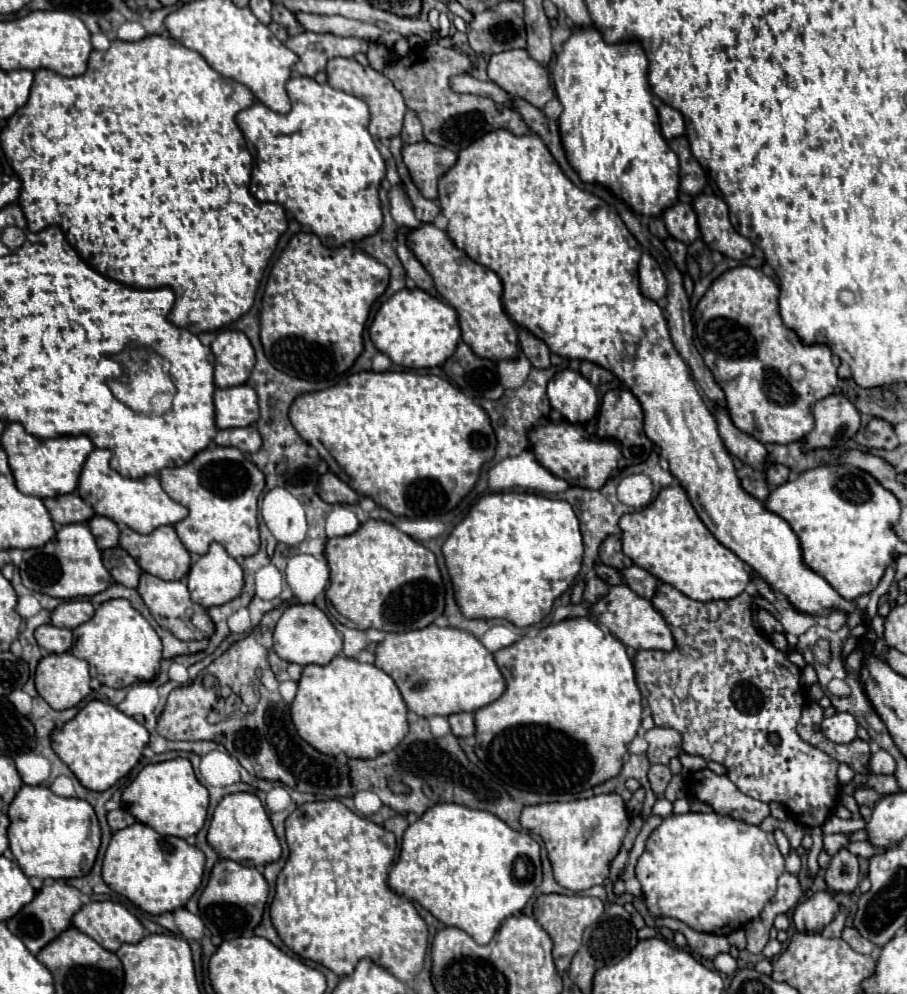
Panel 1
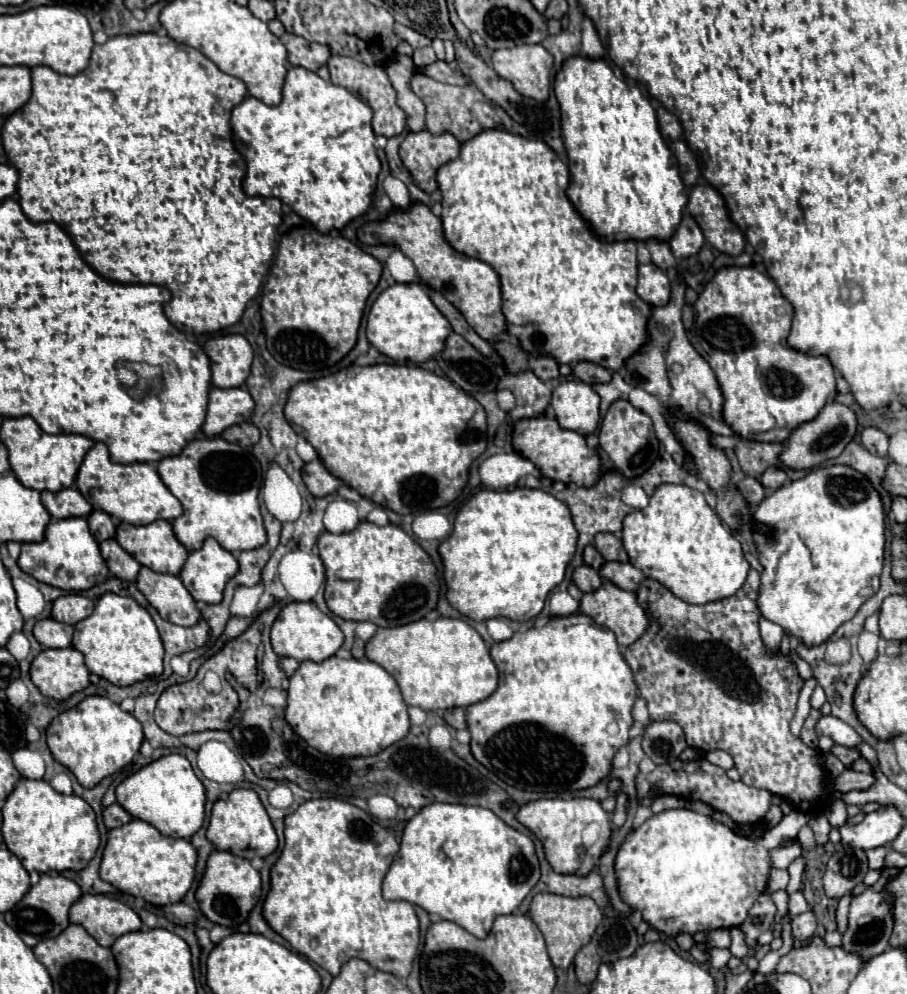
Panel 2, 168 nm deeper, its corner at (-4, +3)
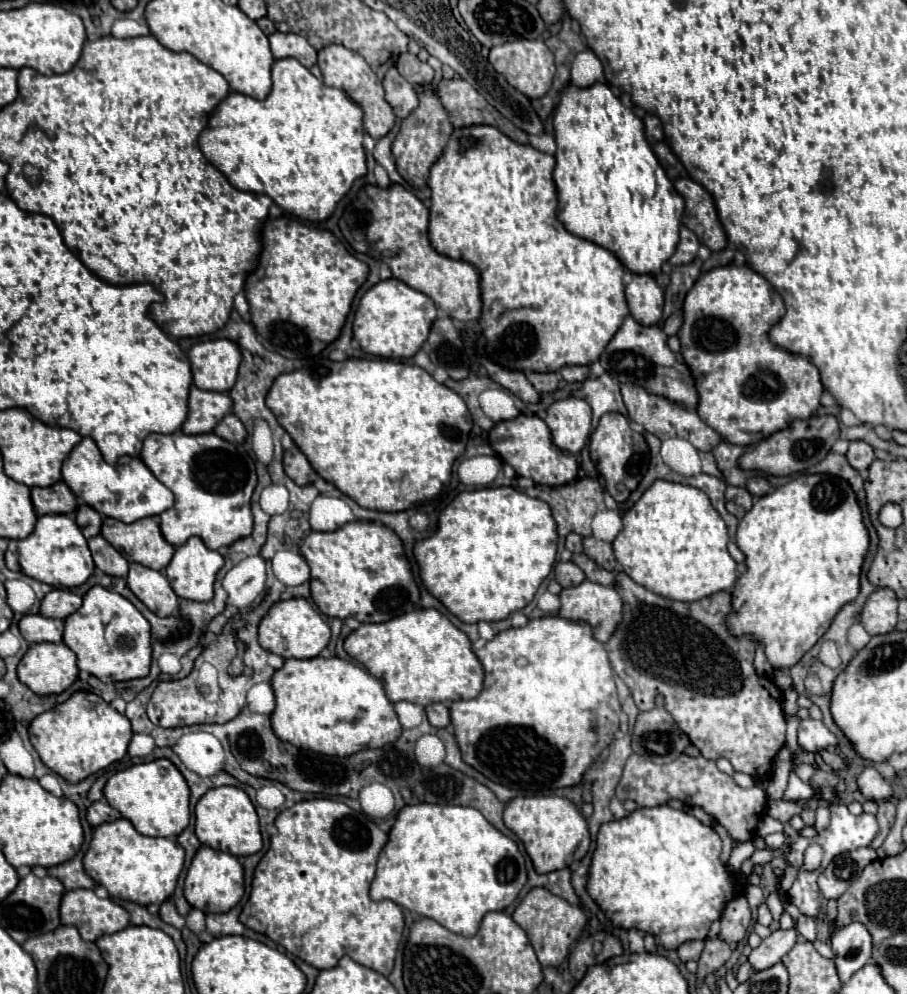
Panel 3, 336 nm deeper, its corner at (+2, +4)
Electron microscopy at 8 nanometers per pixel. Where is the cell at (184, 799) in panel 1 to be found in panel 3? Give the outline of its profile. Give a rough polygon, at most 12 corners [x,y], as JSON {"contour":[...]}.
{"contour":[[168,759],[118,771],[104,797],[138,833],[178,837],[190,789]]}

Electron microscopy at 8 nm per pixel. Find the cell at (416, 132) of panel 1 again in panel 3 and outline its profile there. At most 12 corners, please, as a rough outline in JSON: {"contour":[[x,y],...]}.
{"contour":[[396,67],[384,77],[386,101],[404,119],[418,95]]}

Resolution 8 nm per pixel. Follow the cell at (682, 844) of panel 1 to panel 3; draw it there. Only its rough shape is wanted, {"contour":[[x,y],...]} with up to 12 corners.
{"contour":[[686,811],[600,827],[586,891],[678,949],[742,887]]}

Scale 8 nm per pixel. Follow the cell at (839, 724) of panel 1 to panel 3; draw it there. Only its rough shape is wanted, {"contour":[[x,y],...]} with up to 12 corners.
{"contour":[[808,717],[798,725],[804,751],[836,745],[822,721]]}

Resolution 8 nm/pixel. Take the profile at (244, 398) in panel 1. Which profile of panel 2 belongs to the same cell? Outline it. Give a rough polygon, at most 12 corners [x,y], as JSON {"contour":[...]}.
{"contour":[[212,388],[204,434],[248,422],[246,388]]}

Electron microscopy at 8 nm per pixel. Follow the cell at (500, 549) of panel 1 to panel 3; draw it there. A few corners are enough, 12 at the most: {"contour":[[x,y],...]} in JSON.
{"contour":[[514,487],[462,491],[414,543],[462,623],[524,609],[556,521]]}

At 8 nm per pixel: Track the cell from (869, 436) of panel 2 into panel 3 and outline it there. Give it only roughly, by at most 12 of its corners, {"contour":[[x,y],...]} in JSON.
{"contour":[[850,441],[846,459],[856,471],[868,471],[874,449],[864,441]]}

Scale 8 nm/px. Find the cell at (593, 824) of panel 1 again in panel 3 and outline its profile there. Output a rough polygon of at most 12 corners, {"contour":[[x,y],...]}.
{"contour":[[514,797],[504,823],[536,873],[582,859],[590,833],[566,797]]}

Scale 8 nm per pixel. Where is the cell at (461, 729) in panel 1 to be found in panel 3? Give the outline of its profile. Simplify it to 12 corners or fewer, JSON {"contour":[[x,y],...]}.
{"contour":[[446,703],[426,707],[432,727],[446,727],[450,713]]}

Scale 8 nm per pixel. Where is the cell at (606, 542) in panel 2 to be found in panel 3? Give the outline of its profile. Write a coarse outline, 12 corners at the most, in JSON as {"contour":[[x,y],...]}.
{"contour":[[584,539],[584,553],[602,569],[614,571],[616,557],[610,543]]}

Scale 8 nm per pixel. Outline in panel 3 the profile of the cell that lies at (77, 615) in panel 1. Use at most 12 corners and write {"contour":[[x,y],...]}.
{"contour":[[52,589],[40,603],[44,617],[66,619],[82,599]]}

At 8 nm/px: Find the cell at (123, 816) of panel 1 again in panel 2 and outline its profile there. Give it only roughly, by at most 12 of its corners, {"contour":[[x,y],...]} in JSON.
{"contour":[[120,804],[104,808],[106,828],[128,824],[132,816]]}

